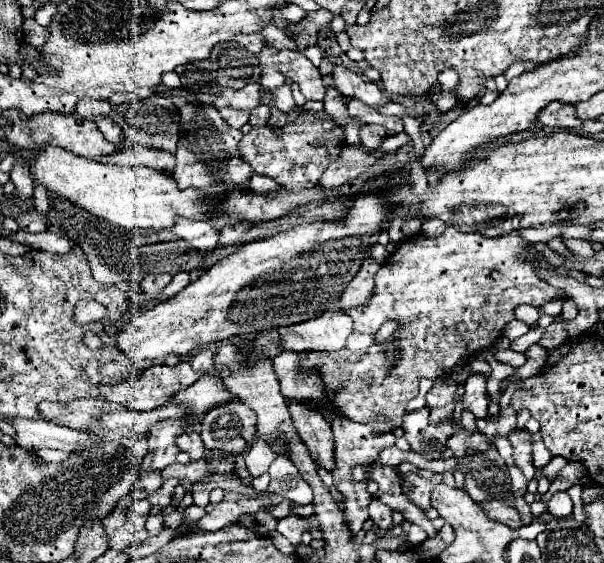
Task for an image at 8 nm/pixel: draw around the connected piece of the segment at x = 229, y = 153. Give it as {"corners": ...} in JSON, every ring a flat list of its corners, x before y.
{"corners":[[172,98,172,102,180,110,180,124,182,124,182,140,178,142,176,152,176,168,172,172,172,178,182,186,198,186,198,190,206,190,206,194,224,194,224,190,230,190,230,186,242,186,242,190,250,190,250,176,252,166,244,162,244,158,238,152,238,142,244,136,240,130,230,128,218,114,216,108,200,106,194,100,184,98]]}

